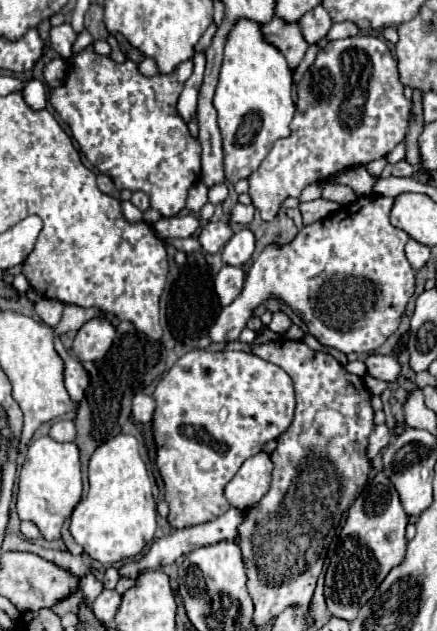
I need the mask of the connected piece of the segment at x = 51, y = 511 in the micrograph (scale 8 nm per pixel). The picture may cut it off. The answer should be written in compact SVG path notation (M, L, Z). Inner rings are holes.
M50 436L34 440L28 447L26 460L18 478L18 518L30 520L40 528L40 536L48 542L60 540L60 530L64 520L72 514L74 506L82 496L82 474L80 474L80 454L74 442L60 444Z

